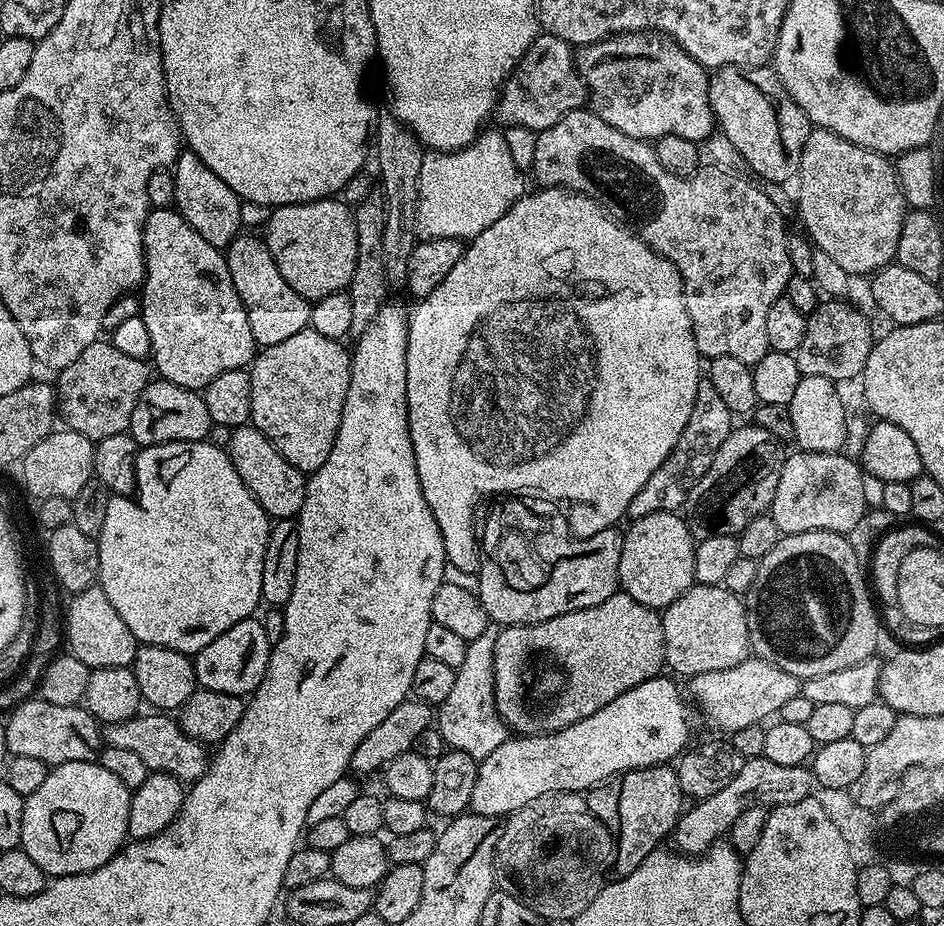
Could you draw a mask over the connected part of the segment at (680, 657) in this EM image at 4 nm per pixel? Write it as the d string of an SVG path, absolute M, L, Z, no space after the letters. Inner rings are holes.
M693 583L669 608L663 609L660 625L664 635L664 663L677 672L677 677L691 678L710 670L730 670L730 666L738 666L738 662L749 659L744 601L729 588L718 584Z

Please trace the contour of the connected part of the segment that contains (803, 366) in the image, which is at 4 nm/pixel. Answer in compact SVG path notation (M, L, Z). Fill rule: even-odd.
M828 298L808 316L806 338L795 352L801 376L821 376L837 382L852 380L861 375L866 358L874 343L869 317L851 302L840 298Z

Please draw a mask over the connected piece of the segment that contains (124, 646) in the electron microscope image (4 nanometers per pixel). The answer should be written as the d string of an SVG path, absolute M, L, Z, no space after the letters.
M98 586L75 593L66 604L66 648L77 656L89 670L93 668L126 668L136 657L138 642L130 634L130 626L118 618L110 598Z

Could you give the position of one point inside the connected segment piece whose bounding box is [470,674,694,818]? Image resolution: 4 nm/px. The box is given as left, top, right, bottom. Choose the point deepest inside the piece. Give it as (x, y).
(652, 724)

